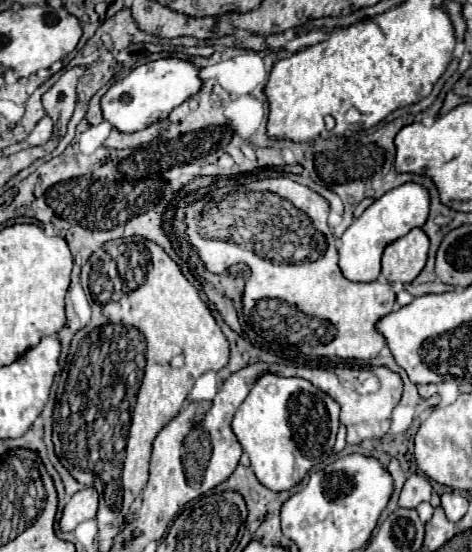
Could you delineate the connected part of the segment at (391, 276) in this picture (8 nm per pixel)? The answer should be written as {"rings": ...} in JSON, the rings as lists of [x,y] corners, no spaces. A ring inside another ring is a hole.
{"rings":[[[411,229],[405,237],[387,245],[383,253],[383,275],[389,283],[411,283],[425,267],[429,237],[423,229]]]}

